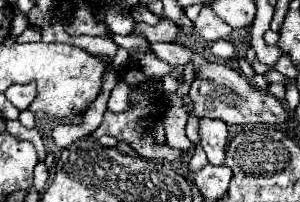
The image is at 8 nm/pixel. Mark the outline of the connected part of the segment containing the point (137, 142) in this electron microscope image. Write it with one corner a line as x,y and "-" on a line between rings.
138,91
132,93
132,103
134,103
134,109
126,111
126,113
104,113
104,119
102,119
102,125
92,133
94,139
102,137
102,135
112,135
120,141
126,141
134,147
134,151
140,155
140,157
146,157
146,159
166,159
166,161
176,161
182,157
182,151
180,149
172,149
168,145
156,145
154,139
152,139
152,127
154,123
158,121
160,113
158,113
158,107
156,103
162,103
162,99
152,99
152,97
146,97

